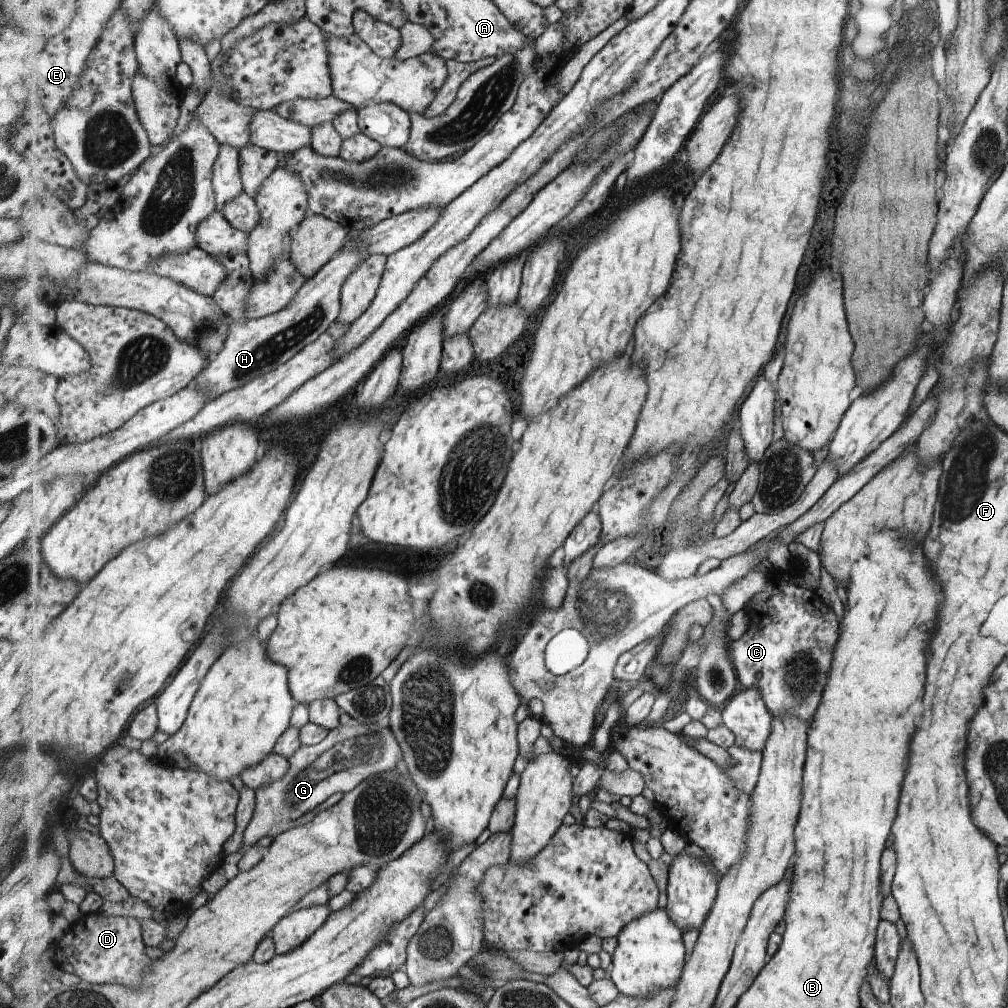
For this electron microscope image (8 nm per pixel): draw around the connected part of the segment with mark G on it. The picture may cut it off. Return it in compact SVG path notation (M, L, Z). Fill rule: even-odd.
M351 722L332 729L320 744L302 746L299 752L289 759L291 770L288 776L279 778L277 782L265 785L264 789L256 792L256 808L243 832L241 846L236 852L226 855L220 867L227 881L234 880L240 874L238 864L261 838L275 838L283 832L300 827L322 807L355 790L367 778L396 770L397 762L404 760L405 754L401 749L401 742L395 738L393 728L388 727L387 730L381 730L379 724Z

